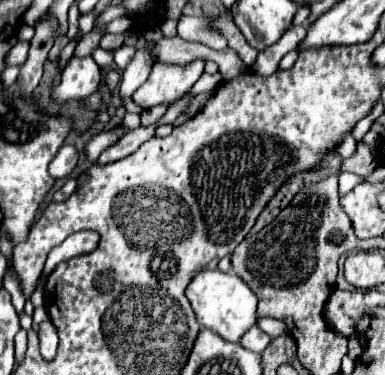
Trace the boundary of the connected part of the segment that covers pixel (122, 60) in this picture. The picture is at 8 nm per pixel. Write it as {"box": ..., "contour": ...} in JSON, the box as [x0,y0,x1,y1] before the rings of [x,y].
{"box":[115,47,135,71],"contour":[[[119,47],[115,51],[115,65],[123,71],[129,65],[129,61],[133,59],[133,55],[135,55],[135,49],[133,47]]]}

